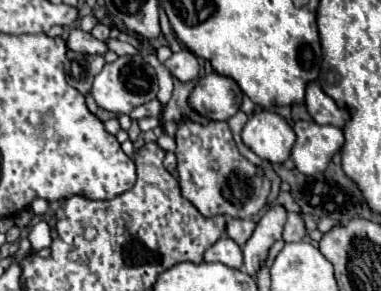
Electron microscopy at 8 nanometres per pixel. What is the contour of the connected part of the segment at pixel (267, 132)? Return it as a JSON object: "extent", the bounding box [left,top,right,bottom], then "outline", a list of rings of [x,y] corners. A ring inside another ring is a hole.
{"extent":[242,110,296,164],"outline":[[[262,110],[252,114],[244,124],[242,142],[262,160],[282,164],[290,158],[296,136],[282,116]]]}

